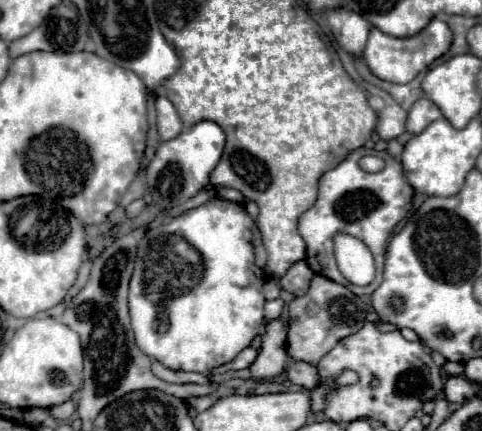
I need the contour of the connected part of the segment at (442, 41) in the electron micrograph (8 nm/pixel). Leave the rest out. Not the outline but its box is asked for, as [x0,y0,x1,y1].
[363,18,451,84]

